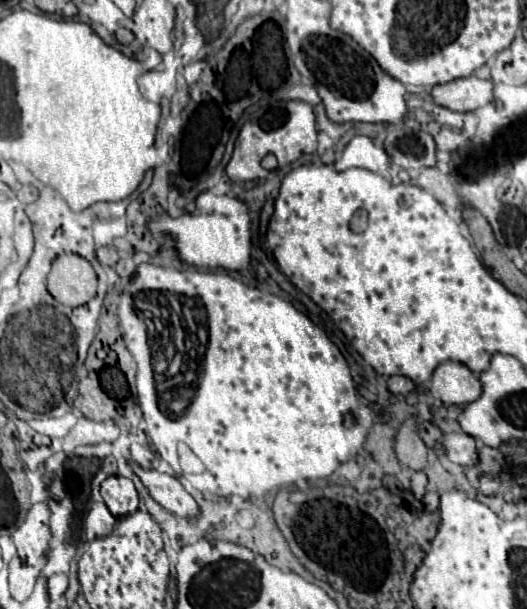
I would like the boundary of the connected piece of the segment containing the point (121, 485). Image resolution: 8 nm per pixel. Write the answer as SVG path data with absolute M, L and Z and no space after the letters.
M108 476L100 484L100 494L112 516L126 516L138 510L138 492L134 482L124 476Z

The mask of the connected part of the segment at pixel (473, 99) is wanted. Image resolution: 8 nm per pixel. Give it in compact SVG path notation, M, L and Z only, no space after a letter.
M466 76L466 78L452 80L448 84L432 86L430 96L436 104L456 110L456 112L476 110L476 108L490 104L494 100L492 82L480 80L476 76Z

